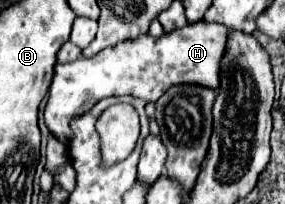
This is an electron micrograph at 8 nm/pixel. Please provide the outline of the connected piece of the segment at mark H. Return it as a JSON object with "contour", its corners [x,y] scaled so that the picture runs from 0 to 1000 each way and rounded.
{"contour":[[[691,108],[656,118],[635,147],[607,147],[572,167],[565,186],[537,186],[530,167],[488,176],[481,196],[418,206],[354,245],[326,284],[277,284],[235,314],[193,314],[200,363],[186,373],[172,431],[172,490],[158,520],[158,608],[200,686],[228,716],[249,696],[249,588],[312,549],[347,490],[382,471],[453,461],[474,480],[502,480],[509,500],[551,500],[586,431],[621,412],[698,412],[740,441],[768,431],[768,353],[775,284],[789,275],[804,147],[775,118]]]}

